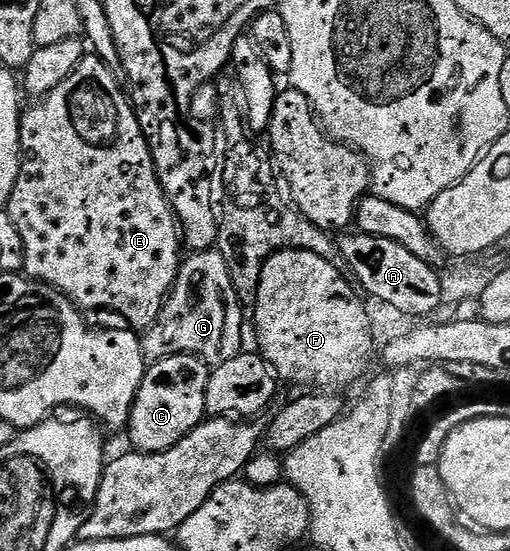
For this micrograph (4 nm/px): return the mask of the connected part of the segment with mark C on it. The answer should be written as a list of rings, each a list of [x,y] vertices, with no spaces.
[[[167,356],[154,361],[143,375],[125,435],[137,452],[164,452],[181,438],[188,436],[207,416],[205,390],[209,386],[211,368],[196,356]]]

